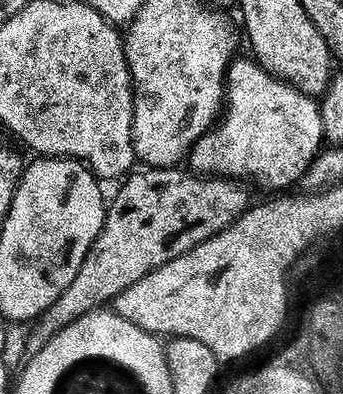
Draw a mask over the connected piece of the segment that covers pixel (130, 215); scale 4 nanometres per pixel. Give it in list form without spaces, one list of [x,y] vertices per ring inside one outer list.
[[[147,169],[144,170],[144,175],[132,174],[122,184],[123,192],[110,204],[105,229],[95,245],[93,254],[88,257],[86,265],[81,269],[77,281],[73,281],[73,285],[69,285],[69,289],[59,298],[54,307],[49,308],[43,318],[34,324],[35,336],[27,343],[32,356],[39,355],[41,349],[45,349],[45,345],[54,335],[59,335],[66,327],[72,327],[81,317],[114,304],[115,298],[125,293],[125,289],[137,285],[137,281],[149,277],[153,272],[169,265],[182,255],[196,251],[198,247],[205,245],[207,241],[217,237],[223,231],[228,231],[252,209],[251,195],[243,188],[246,186],[242,182],[218,177],[200,177],[198,174],[190,175],[183,170]]]

